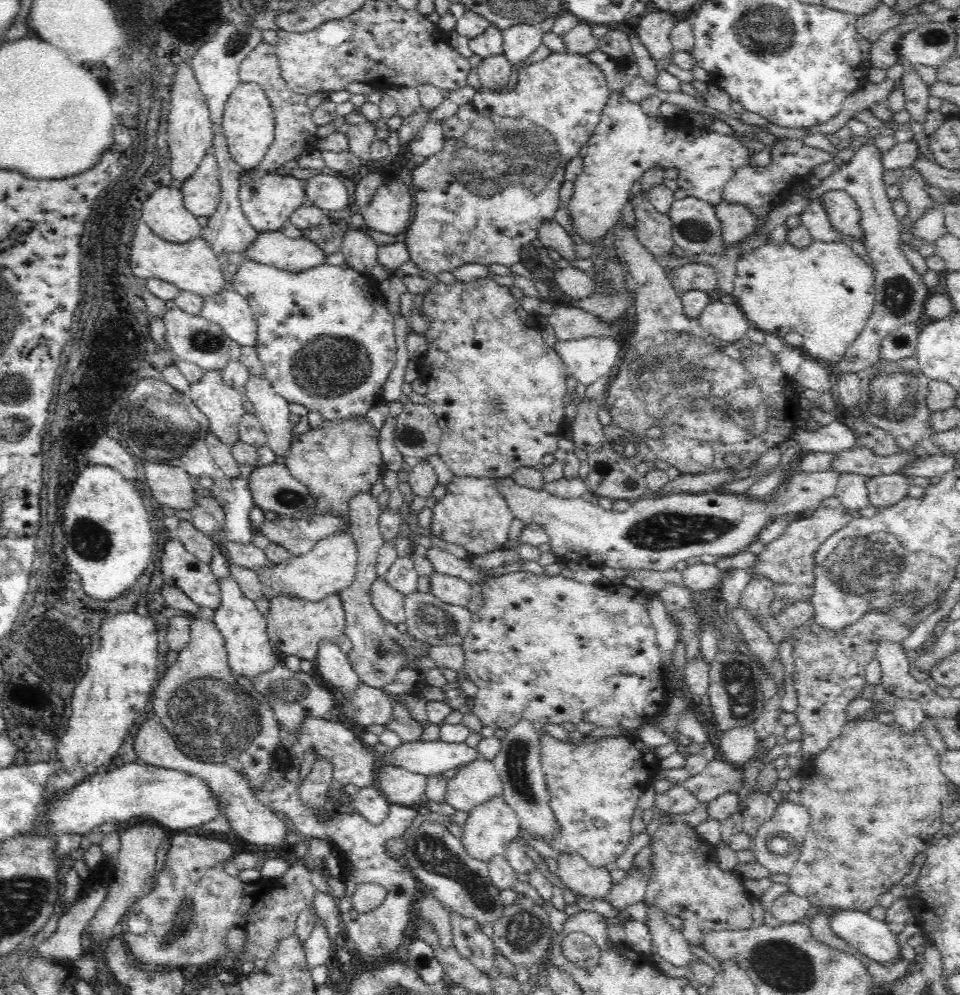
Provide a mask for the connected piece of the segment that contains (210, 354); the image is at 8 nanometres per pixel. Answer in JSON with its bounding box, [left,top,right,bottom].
[162,307,242,371]

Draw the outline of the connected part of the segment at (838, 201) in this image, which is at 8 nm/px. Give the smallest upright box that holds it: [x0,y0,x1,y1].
[821,190,863,243]

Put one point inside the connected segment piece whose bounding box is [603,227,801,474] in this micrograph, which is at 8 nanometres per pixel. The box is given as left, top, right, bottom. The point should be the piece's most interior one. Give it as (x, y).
(674, 377)

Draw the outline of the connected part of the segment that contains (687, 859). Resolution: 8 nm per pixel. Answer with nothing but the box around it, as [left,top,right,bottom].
[643,820,754,947]

